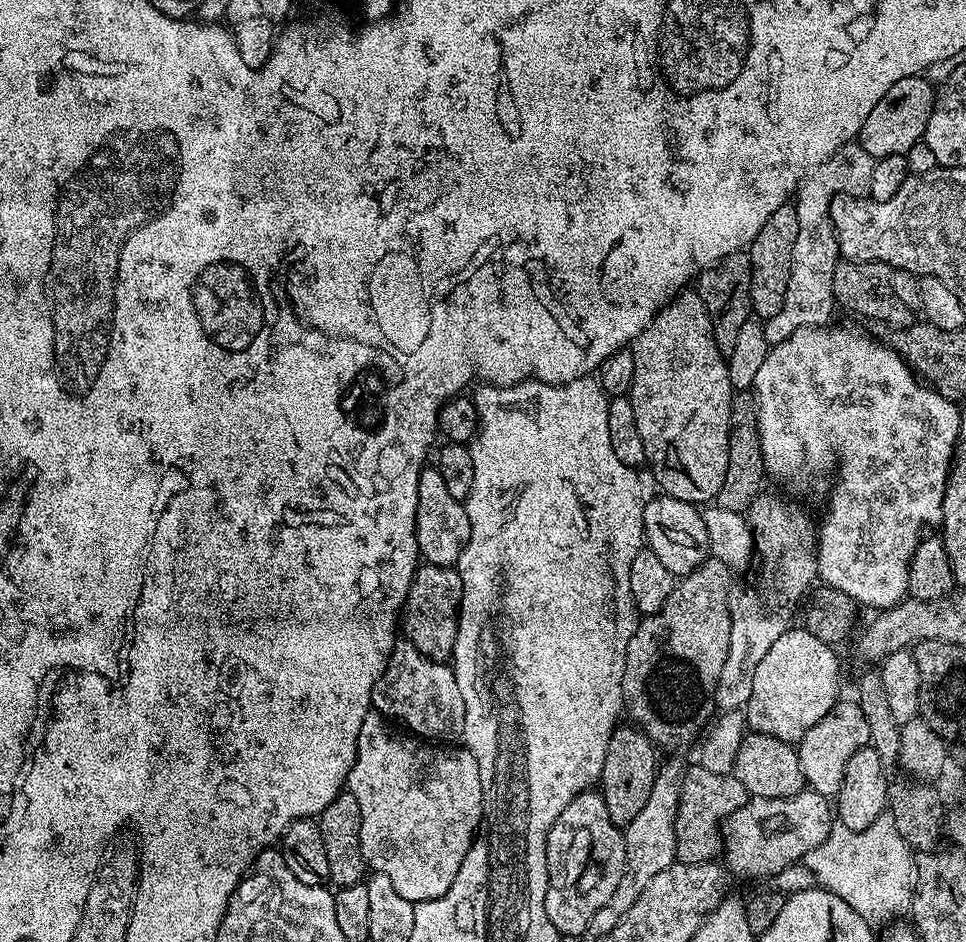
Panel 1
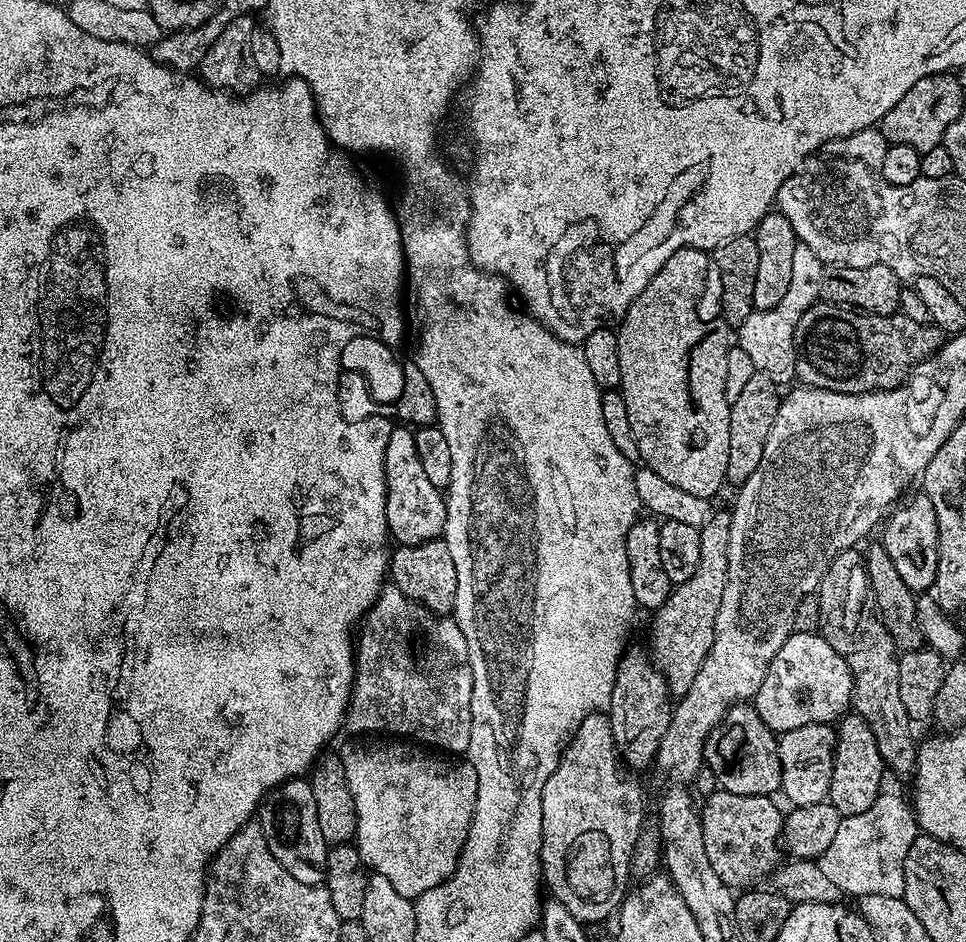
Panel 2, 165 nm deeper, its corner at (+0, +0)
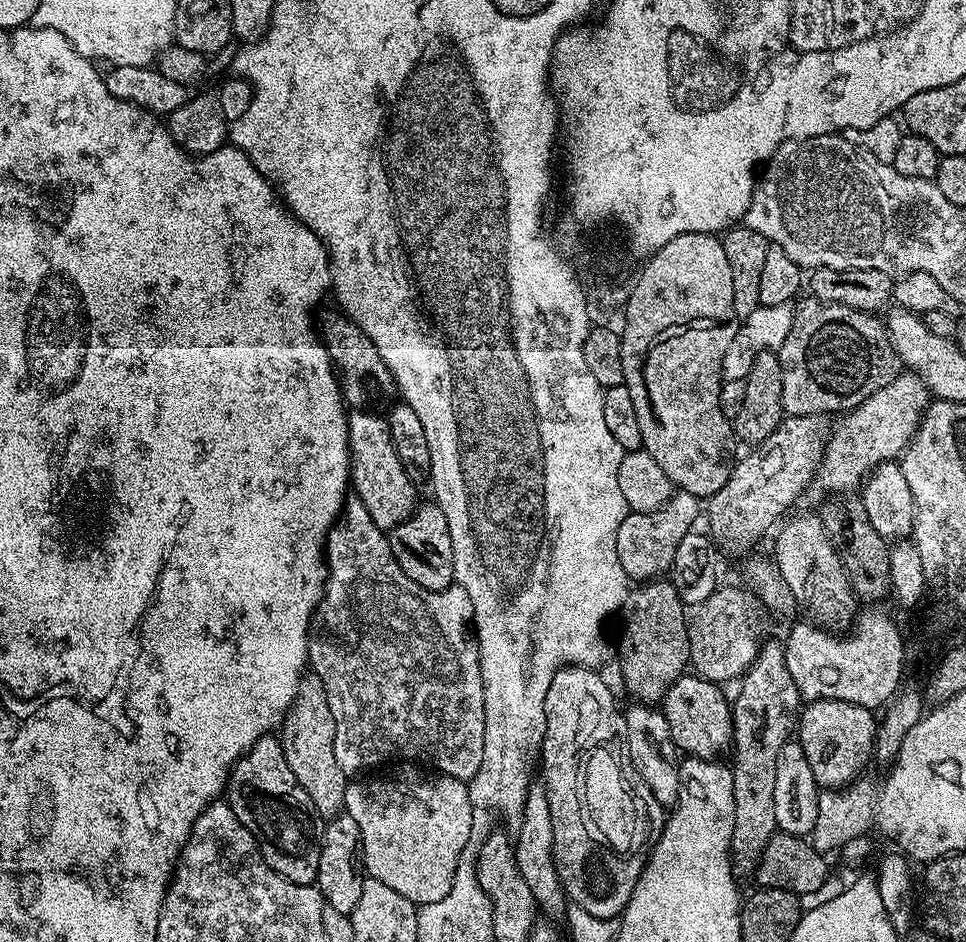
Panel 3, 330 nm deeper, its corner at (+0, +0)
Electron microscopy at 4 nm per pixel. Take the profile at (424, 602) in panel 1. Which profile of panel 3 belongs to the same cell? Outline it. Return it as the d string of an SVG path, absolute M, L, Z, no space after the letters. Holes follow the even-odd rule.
M434 502L421 503L406 522L394 526L387 533L390 550L394 550L394 558L398 566L418 586L426 590L441 592L443 588L453 587L454 574L454 546L450 542L450 525L446 522L446 514Z

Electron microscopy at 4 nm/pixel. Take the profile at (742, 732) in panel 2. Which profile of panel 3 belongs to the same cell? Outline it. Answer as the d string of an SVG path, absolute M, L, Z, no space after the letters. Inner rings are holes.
M685 674L666 690L662 711L670 724L670 734L677 749L686 751L701 760L719 757L732 748L732 706L729 697L724 697L721 685L705 680L699 674ZM692 675L692 676L691 676Z

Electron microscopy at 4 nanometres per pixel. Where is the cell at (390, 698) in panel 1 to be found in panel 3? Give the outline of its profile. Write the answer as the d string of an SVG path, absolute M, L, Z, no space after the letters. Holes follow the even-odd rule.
M355 498L345 503L339 521L332 526L326 541L326 579L324 595L321 596L312 623L308 626L308 663L311 671L322 682L326 690L326 702L330 702L330 714L334 718L334 758L338 758L338 766L342 766L345 774L360 774L363 768L372 768L383 760L392 760L401 756L404 762L423 762L431 766L437 773L453 776L459 780L470 782L474 774L482 766L482 750L486 738L486 710L484 709L484 683L482 682L482 666L480 651L476 645L476 634L472 619L474 606L470 602L470 594L458 586L443 588L441 592L426 590L414 582L398 566L394 558L394 550L390 550L385 529L374 526L374 518L370 518L370 510L362 506Z

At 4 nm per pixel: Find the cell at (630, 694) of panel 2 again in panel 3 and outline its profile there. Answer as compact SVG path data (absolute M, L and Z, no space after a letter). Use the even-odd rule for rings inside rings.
M664 578L637 583L624 599L624 607L618 613L620 641L616 652L620 655L620 676L633 701L659 705L666 690L670 690L679 676L685 675L690 661L684 608L686 604L680 598L679 588Z

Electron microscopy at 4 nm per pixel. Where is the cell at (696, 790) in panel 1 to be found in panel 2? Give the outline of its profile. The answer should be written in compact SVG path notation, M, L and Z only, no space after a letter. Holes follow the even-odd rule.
M723 790L707 793L708 800L699 809L702 830L702 846L706 848L706 858L714 868L714 874L722 878L733 890L745 889L751 885L759 872L775 869L782 860L782 811L770 796L747 796L746 794L730 794Z

